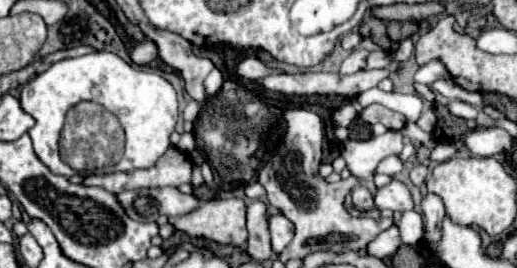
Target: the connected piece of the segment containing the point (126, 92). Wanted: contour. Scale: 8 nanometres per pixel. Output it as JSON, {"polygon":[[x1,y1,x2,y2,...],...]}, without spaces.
{"polygon":[[102,50,78,58,60,60,52,64,46,72,32,78,22,88,22,96,20,96,22,108,36,120,36,126,28,132,34,144,34,152,52,172,62,176,76,174,76,170,72,170,68,164,60,160,58,140,68,110,84,100,96,102,104,106,108,112,112,112,120,120,126,132,124,154,120,162,112,166,112,170,130,172,138,168,150,168,168,150,170,134,174,132,178,120,176,90,162,76,150,74,146,70,136,70,120,56]]}

